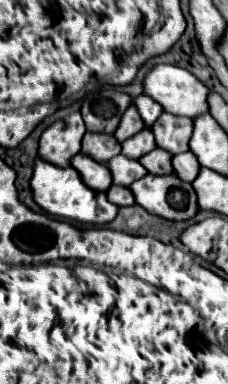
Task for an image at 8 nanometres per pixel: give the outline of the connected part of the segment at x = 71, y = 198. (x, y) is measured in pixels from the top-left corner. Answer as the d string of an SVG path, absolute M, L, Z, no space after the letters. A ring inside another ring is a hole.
M41 158L35 160L33 176L31 176L31 190L35 202L51 216L83 222L83 224L107 224L117 216L117 206L107 200L105 192L95 192L87 188L75 168L57 168Z

